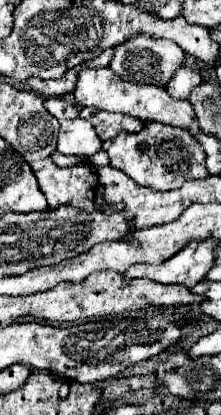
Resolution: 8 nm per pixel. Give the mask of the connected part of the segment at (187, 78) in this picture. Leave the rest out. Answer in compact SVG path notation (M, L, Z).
M179 67L175 77L167 83L167 89L175 99L187 99L193 87L197 87L199 83L201 83L201 75L197 71L189 67Z

